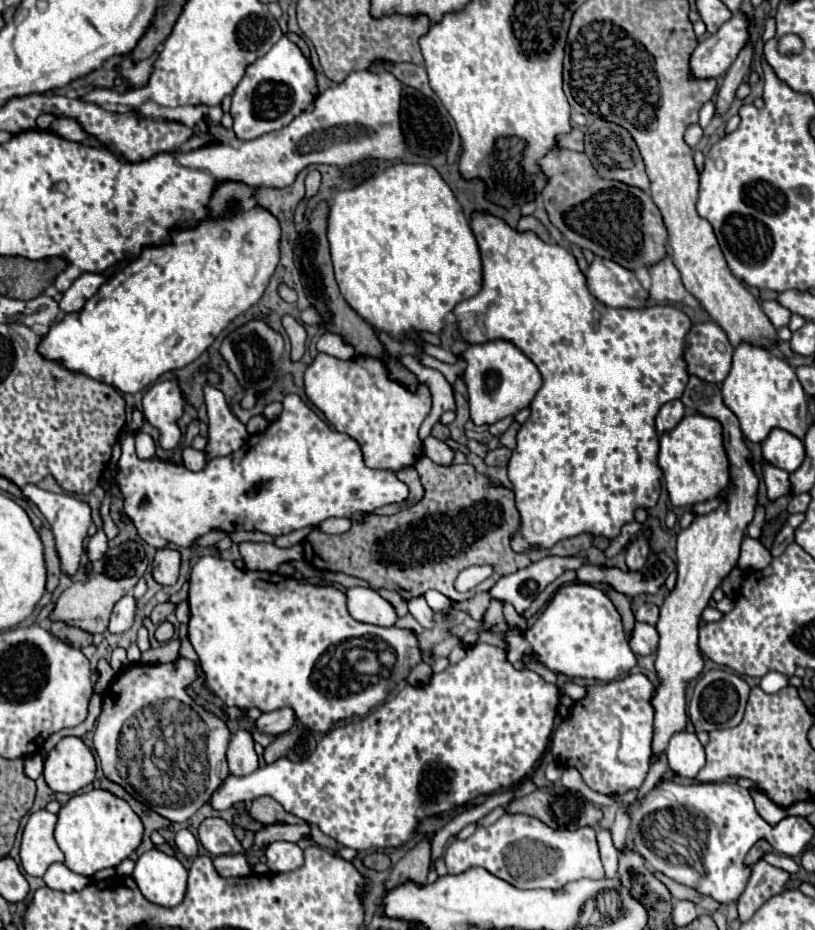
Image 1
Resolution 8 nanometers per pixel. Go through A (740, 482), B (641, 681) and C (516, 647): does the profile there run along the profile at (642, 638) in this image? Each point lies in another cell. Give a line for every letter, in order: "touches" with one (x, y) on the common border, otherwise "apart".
A: touches (658, 639)
B: apart
C: touches (630, 647)

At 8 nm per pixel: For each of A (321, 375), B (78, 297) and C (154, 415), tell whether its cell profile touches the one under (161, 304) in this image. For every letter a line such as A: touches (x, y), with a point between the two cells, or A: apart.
A: apart
B: touches (87, 300)
C: touches (151, 384)

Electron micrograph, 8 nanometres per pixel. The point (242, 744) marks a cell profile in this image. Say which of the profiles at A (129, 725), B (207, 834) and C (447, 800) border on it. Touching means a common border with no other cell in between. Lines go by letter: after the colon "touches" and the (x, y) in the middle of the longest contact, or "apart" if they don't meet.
A: touches (226, 757)
B: apart
C: touches (244, 775)

